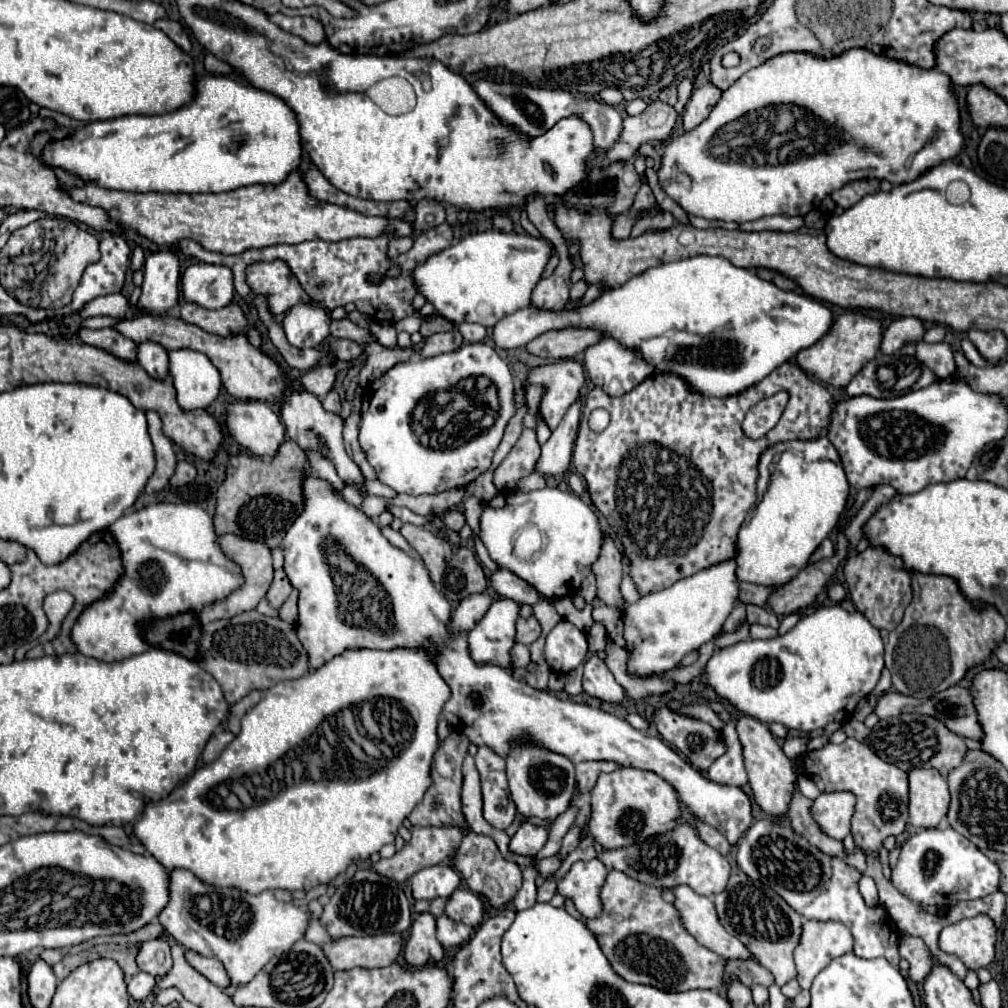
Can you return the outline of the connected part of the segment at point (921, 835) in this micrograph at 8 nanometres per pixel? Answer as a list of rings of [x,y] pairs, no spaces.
[[[950,826],[926,828],[910,836],[892,868],[892,884],[914,902],[952,906],[960,900],[974,900],[998,890],[1000,870],[968,838]]]

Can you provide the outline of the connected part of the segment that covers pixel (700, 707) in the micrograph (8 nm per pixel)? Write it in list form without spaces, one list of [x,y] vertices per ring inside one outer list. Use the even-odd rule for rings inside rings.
[[[688,704],[688,706],[684,706],[680,712],[686,714],[686,716],[692,716],[692,718],[704,720],[704,722],[708,722],[710,726],[714,726],[716,730],[720,730],[720,728],[724,726],[724,720],[720,720],[720,716],[718,716],[712,708],[704,706],[704,704]]]

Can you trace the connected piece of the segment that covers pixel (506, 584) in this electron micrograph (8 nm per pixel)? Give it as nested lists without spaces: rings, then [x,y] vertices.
[[[500,568],[498,572],[492,574],[490,578],[492,588],[496,590],[496,594],[510,598],[518,604],[538,604],[542,598],[542,594],[538,594],[538,590],[534,590],[534,586],[526,586],[526,582],[522,582],[522,578],[518,578],[516,574],[510,574],[510,570]]]

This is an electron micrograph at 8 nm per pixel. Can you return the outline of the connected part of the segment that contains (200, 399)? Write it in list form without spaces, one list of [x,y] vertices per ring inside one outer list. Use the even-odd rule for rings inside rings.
[[[186,348],[172,350],[170,374],[182,410],[208,408],[216,400],[220,390],[220,372],[206,354]]]

